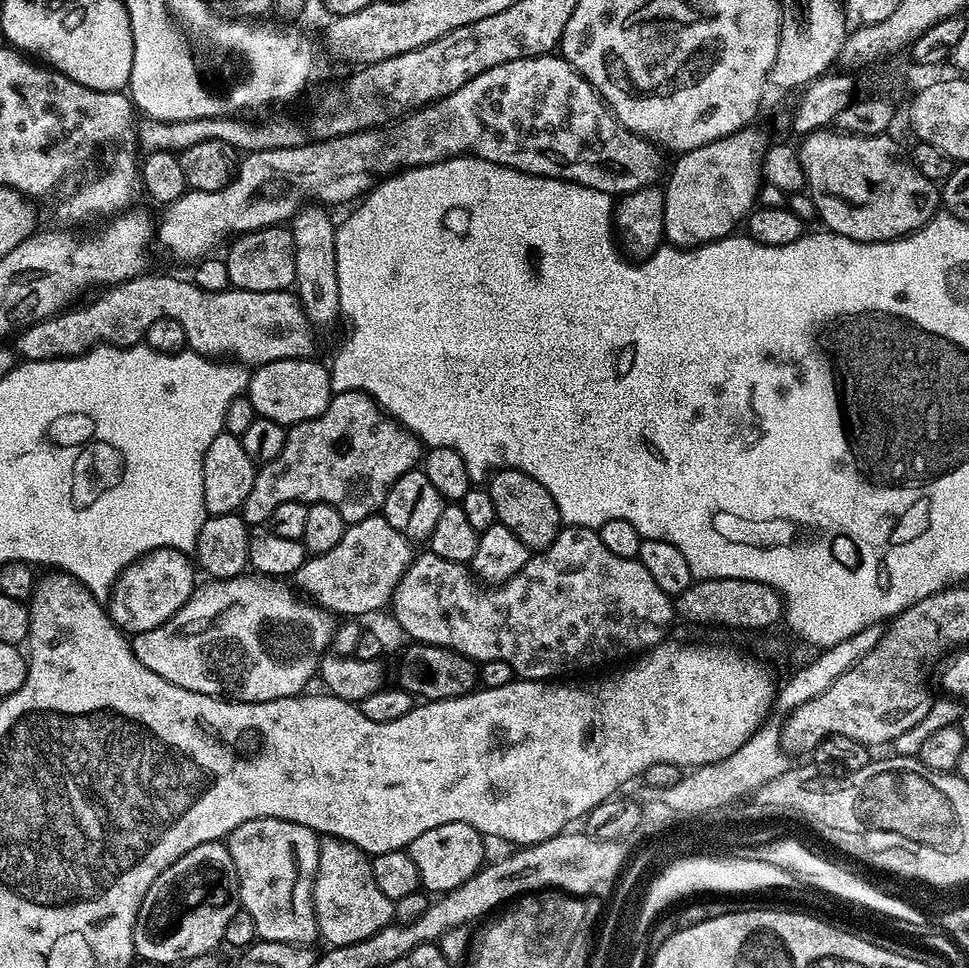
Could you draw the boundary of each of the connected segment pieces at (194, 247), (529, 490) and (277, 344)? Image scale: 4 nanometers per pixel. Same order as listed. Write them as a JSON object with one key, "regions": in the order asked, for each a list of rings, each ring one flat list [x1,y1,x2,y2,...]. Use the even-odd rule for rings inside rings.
{"regions":[[[560,54,527,56,514,62,502,62,502,66,490,66,449,96,409,112,396,126,396,129,377,126,329,140,301,142,295,148,249,152,239,161,236,177,222,186,222,190,189,190,182,198,167,205,163,209,164,217,154,228,155,243,160,243,176,260,196,262,219,240,227,241,237,234,274,228,291,221,305,202,315,202,320,206,344,204,347,200,354,202,397,172,420,164,449,160,452,156,481,156,484,160,528,172,532,176,549,176,590,186,614,198,653,187,660,176,661,149,647,137,631,132,596,93,596,87]],[[501,468,492,473,486,484,490,498,494,498,494,510,499,523,506,525,530,550,549,548,562,527,560,511,550,498,550,490,542,486,521,468]],[[141,274,133,280,105,287,101,296,93,298,81,308,69,307,45,320,38,320,21,328,15,337,14,348,24,360,56,360,59,356,81,356,97,344,115,344,117,348,129,348,143,341,144,332,158,318,174,318,184,331,187,347,194,352,213,358,231,358,245,366,259,366,279,360,299,360,313,355,316,348,314,325,306,318,303,306,291,291,251,292,229,287,227,292,207,292,191,279,179,280,176,276,148,276]]]}

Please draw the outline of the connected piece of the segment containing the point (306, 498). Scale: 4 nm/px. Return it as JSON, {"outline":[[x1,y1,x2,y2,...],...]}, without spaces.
{"outline":[[337,391,318,418,291,425,287,434,282,454,269,464,259,465,254,486,250,486,250,494,246,494,242,515,244,523,249,526,267,525,270,514,274,514,275,508,287,500,307,505,329,504,342,514,345,525,358,523,360,519,377,515,384,507,390,486,394,486,402,474,413,471,422,460,422,445,418,437,392,419,364,392]]}

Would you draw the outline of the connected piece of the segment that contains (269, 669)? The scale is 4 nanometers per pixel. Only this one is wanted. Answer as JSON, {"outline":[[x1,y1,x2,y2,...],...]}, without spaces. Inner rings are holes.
{"outline":[[241,574,229,580,209,579,201,583,196,591,192,593,189,600,182,608,174,613,162,626,154,626,154,630,137,632,131,637,132,653,146,666,146,670,154,670,166,682,174,682,174,686,182,686,182,690,194,690,198,694,207,696,218,696,221,698,235,698,237,700,277,700,283,696,295,696,303,693,308,684,308,679,315,677,320,665,321,656,329,649,332,643,332,633,334,631,334,616,327,609,320,607,315,602,309,602,303,595,291,592,287,588,285,581,280,578,269,578,259,574]]}

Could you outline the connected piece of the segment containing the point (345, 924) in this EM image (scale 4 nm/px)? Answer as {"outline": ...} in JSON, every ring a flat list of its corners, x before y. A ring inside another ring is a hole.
{"outline":[[337,836,321,839,312,897,319,939,334,948,350,946,350,942,362,942,362,938,370,938,394,920,394,901,378,890,368,853,349,840,339,840]]}

